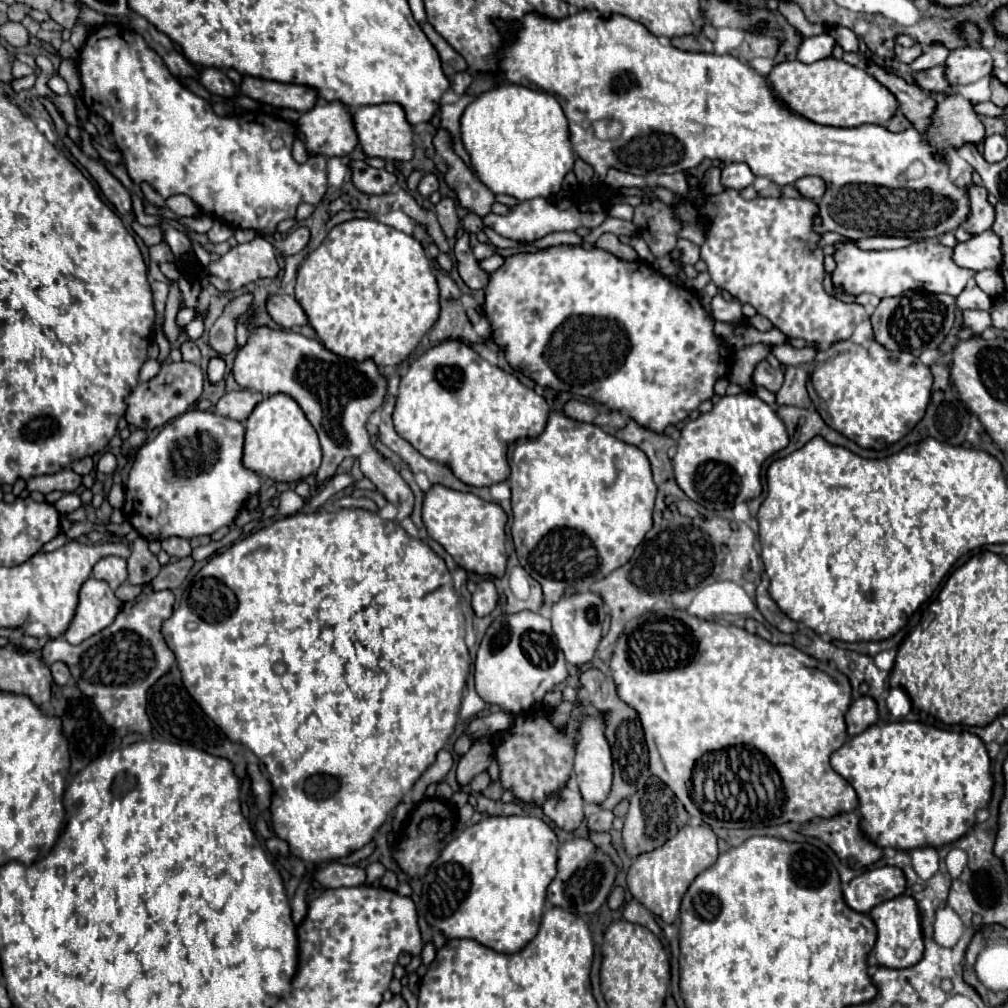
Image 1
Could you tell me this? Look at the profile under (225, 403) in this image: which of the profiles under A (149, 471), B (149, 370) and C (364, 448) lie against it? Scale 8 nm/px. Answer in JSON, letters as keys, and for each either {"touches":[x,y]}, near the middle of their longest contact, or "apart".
{"A":{"touches":[229,418]},"B":"apart","C":{"touches":[254,390]}}

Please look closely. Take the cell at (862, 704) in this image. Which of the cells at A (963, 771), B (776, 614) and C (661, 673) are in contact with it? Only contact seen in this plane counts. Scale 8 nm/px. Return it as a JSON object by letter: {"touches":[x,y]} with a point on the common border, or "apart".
{"A":{"touches":[863,730]},"B":"apart","C":{"touches":[844,719]}}

